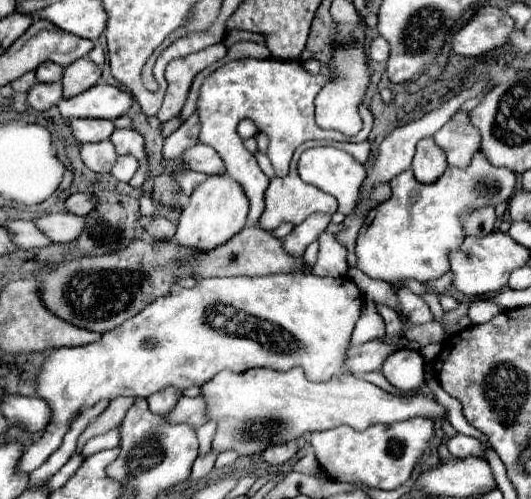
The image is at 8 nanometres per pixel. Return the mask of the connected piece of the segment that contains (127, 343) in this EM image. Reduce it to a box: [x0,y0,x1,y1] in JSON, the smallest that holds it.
[20,274,362,474]

